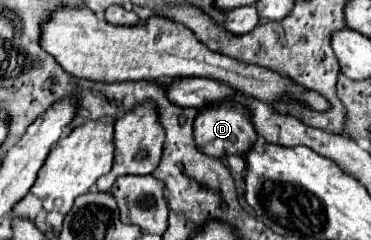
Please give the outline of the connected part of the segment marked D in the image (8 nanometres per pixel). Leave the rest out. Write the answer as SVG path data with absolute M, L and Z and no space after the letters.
M211 106L209 110L203 110L193 124L193 138L195 138L195 146L201 154L213 156L213 158L225 158L225 156L245 156L247 150L253 146L253 142L257 140L257 134L253 130L251 124L251 116L247 116L247 110L243 106Z

